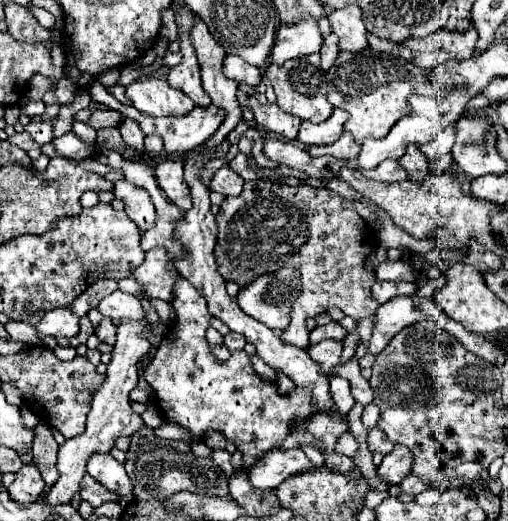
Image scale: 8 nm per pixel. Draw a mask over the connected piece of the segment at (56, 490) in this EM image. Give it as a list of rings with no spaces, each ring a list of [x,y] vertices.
[[[125,319],[119,327],[117,327],[117,343],[113,347],[113,359],[107,365],[107,379],[101,385],[101,389],[95,393],[93,403],[91,403],[91,411],[87,415],[87,429],[83,435],[75,437],[75,439],[67,439],[65,445],[59,447],[59,455],[57,455],[57,469],[61,473],[59,481],[49,489],[49,493],[43,497],[43,503],[47,505],[63,505],[69,503],[71,497],[75,493],[79,493],[79,481],[85,475],[85,463],[93,453],[109,453],[111,447],[115,445],[117,437],[127,437],[145,427],[141,415],[137,415],[131,405],[129,405],[129,393],[137,387],[139,377],[137,377],[137,361],[149,353],[151,343],[147,341],[143,327],[147,325],[147,321],[139,321],[139,323],[131,323],[129,319]]]

